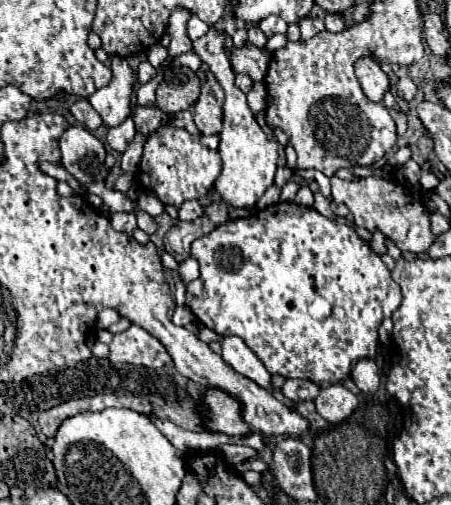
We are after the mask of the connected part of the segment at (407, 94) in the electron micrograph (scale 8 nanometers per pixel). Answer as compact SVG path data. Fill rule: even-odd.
M408 75L400 77L398 83L396 83L396 93L398 93L398 97L402 97L404 101L412 101L414 95L416 95L416 85L414 85L414 81L412 81Z

